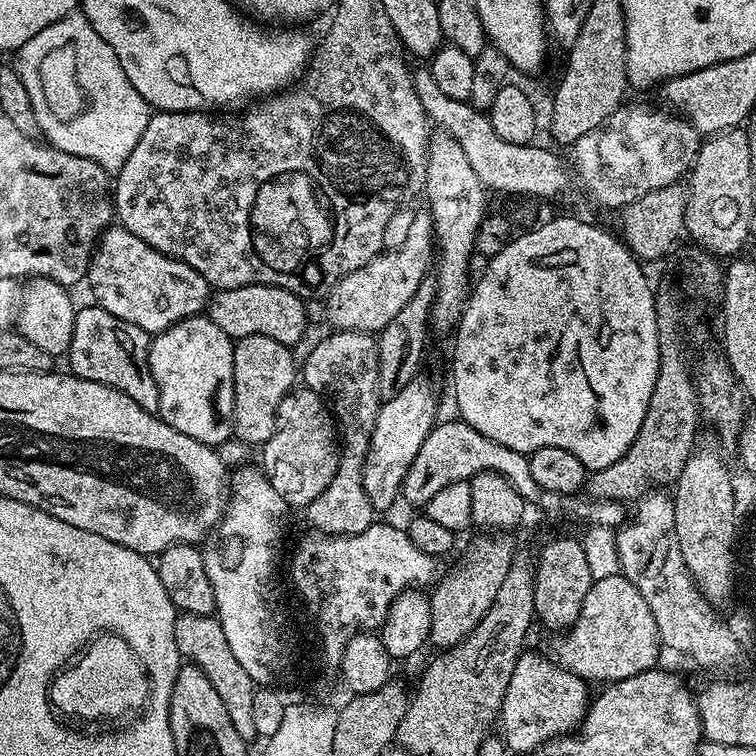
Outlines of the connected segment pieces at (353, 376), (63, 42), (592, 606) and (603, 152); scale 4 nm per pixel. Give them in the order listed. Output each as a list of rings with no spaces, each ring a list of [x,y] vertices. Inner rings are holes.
[[[343,330],[329,331],[329,336],[324,336],[312,349],[308,352],[308,357],[302,360],[302,384],[305,389],[316,392],[324,400],[324,403],[328,406],[332,416],[335,419],[335,423],[338,425],[339,435],[342,437],[342,447],[340,451],[340,461],[338,462],[337,473],[334,474],[334,478],[331,479],[330,484],[318,497],[310,501],[306,507],[306,513],[308,513],[308,520],[313,524],[317,533],[326,536],[353,536],[358,534],[362,530],[366,530],[374,523],[374,509],[370,498],[366,494],[366,490],[362,486],[362,470],[364,469],[364,459],[368,457],[368,447],[370,446],[370,434],[374,434],[374,422],[378,418],[378,410],[382,403],[382,397],[380,395],[380,387],[378,386],[378,350],[376,349],[376,336],[366,332],[346,332]]]
[[[73,14],[46,26],[46,30],[38,30],[38,34],[34,34],[34,38],[30,38],[30,42],[15,53],[14,67],[22,78],[22,86],[26,86],[26,91],[30,93],[40,133],[47,143],[66,154],[90,158],[109,174],[119,172],[126,158],[130,158],[130,150],[138,146],[142,130],[146,130],[150,105],[144,101],[142,94],[138,94],[138,90],[134,90],[134,86],[130,86],[130,78],[126,78],[126,70],[122,70],[118,54],[102,42],[102,34],[90,26],[87,18],[82,14]]]
[[[611,576],[601,580],[593,580],[590,590],[586,594],[586,602],[582,602],[582,610],[572,627],[563,633],[564,636],[556,644],[554,659],[561,668],[581,676],[585,682],[604,680],[615,682],[625,680],[639,672],[647,672],[649,668],[657,667],[662,645],[658,626],[654,622],[654,614],[650,614],[650,606],[646,606],[646,598],[626,577]]]
[[[625,103],[600,127],[590,134],[582,134],[582,138],[571,145],[571,167],[598,203],[623,209],[651,191],[677,183],[679,176],[691,169],[702,143],[701,133],[687,120],[661,108]]]

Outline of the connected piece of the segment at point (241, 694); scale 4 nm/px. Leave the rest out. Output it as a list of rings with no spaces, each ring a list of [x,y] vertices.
[[[180,612],[174,622],[174,642],[178,642],[181,657],[196,664],[198,670],[202,670],[202,674],[210,678],[210,686],[214,686],[214,691],[222,697],[222,703],[230,714],[230,722],[234,722],[234,730],[242,734],[245,742],[255,741],[257,735],[254,730],[253,703],[258,686],[252,681],[250,674],[246,674],[246,669],[238,663],[238,658],[234,658],[219,619],[215,615]]]

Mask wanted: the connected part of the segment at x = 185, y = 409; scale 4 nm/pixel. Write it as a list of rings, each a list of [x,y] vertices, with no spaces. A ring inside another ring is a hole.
[[[207,314],[179,320],[165,332],[155,333],[148,346],[148,361],[160,395],[159,417],[174,430],[190,434],[203,444],[219,446],[233,439],[232,415],[234,414],[234,340],[222,331]]]

